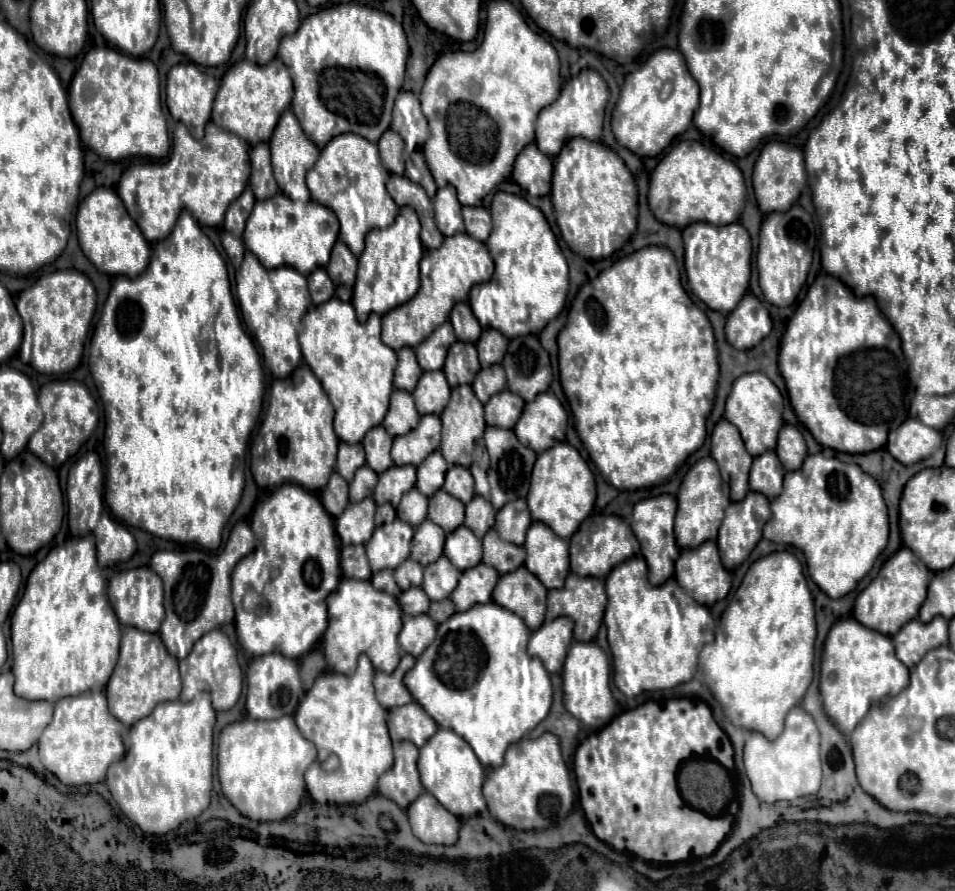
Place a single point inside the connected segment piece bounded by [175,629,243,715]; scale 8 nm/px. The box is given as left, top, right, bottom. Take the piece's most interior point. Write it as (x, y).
(213, 667)

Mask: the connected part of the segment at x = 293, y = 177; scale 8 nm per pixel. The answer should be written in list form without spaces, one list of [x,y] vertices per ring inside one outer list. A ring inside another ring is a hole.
[[[285,111],[275,127],[275,133],[271,137],[271,157],[273,157],[273,173],[279,183],[279,189],[285,195],[289,195],[293,201],[309,201],[311,195],[305,185],[305,175],[315,165],[319,157],[319,149],[317,145],[313,145],[313,141],[309,141],[309,137],[305,137],[297,117],[293,117],[291,111]]]

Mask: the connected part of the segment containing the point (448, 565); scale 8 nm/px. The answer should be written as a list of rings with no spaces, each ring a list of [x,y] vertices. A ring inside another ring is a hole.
[[[439,557],[435,563],[425,567],[425,577],[421,587],[431,601],[441,601],[453,593],[459,575],[461,571],[447,557]]]

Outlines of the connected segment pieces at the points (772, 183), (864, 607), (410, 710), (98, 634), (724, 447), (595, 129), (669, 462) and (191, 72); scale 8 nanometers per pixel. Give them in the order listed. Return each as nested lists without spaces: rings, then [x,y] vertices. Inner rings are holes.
[[[771,141],[761,149],[761,155],[755,161],[755,169],[753,169],[753,189],[759,209],[763,213],[791,209],[791,205],[799,199],[805,183],[807,183],[807,173],[803,163],[803,151],[799,147],[781,141]]]
[[[901,547],[881,567],[879,575],[869,583],[869,587],[859,593],[855,607],[853,607],[853,617],[873,631],[879,631],[883,635],[893,635],[897,633],[897,629],[901,629],[901,625],[917,617],[927,597],[929,579],[931,579],[931,571],[913,555],[911,549]]]
[[[415,701],[389,709],[389,735],[393,741],[411,741],[421,747],[437,731],[437,723]]]
[[[73,537],[65,541],[65,545],[53,547],[45,561],[31,571],[25,593],[13,611],[11,645],[15,693],[29,701],[43,699],[57,703],[61,697],[85,693],[95,687],[105,689],[119,657],[119,641],[121,623],[107,601],[105,577],[97,565],[95,537]]]
[[[721,419],[711,433],[711,457],[729,473],[731,501],[741,501],[749,491],[749,467],[753,457],[747,453],[739,429]]]
[[[583,69],[577,77],[569,79],[563,85],[557,101],[553,101],[545,109],[541,109],[541,113],[535,121],[537,147],[545,155],[555,157],[561,151],[561,147],[565,145],[565,141],[569,141],[571,137],[585,137],[591,141],[599,141],[601,131],[603,131],[603,115],[605,115],[607,101],[609,101],[609,89],[607,89],[607,83],[603,81],[603,77],[593,69]]]
[[[643,247],[617,263],[613,263],[609,269],[601,271],[593,281],[585,283],[579,293],[575,295],[571,309],[569,309],[569,319],[565,329],[559,333],[557,343],[559,343],[559,377],[563,391],[569,399],[569,407],[575,417],[575,429],[589,451],[591,461],[597,465],[597,469],[603,473],[603,477],[617,489],[623,491],[635,491],[641,487],[653,487],[663,481],[667,481],[677,467],[691,455],[695,453],[703,441],[705,441],[705,423],[711,413],[713,401],[715,401],[715,389],[717,389],[717,377],[719,377],[719,361],[717,361],[717,349],[715,349],[715,335],[713,327],[707,319],[707,315],[691,301],[691,297],[685,293],[681,285],[681,273],[675,261],[673,267],[673,253],[667,247]]]
[[[195,63],[175,65],[167,75],[167,87],[165,87],[167,107],[171,111],[171,117],[175,121],[181,121],[193,133],[193,137],[201,139],[203,129],[205,129],[207,121],[211,119],[211,107],[213,107],[213,99],[217,95],[217,89],[219,89],[219,81],[201,73]]]

